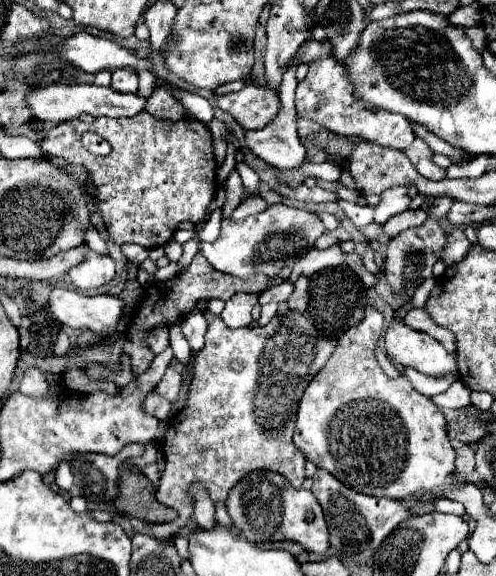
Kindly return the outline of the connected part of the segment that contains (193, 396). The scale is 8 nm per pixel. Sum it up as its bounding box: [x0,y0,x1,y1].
[148,311,336,545]

